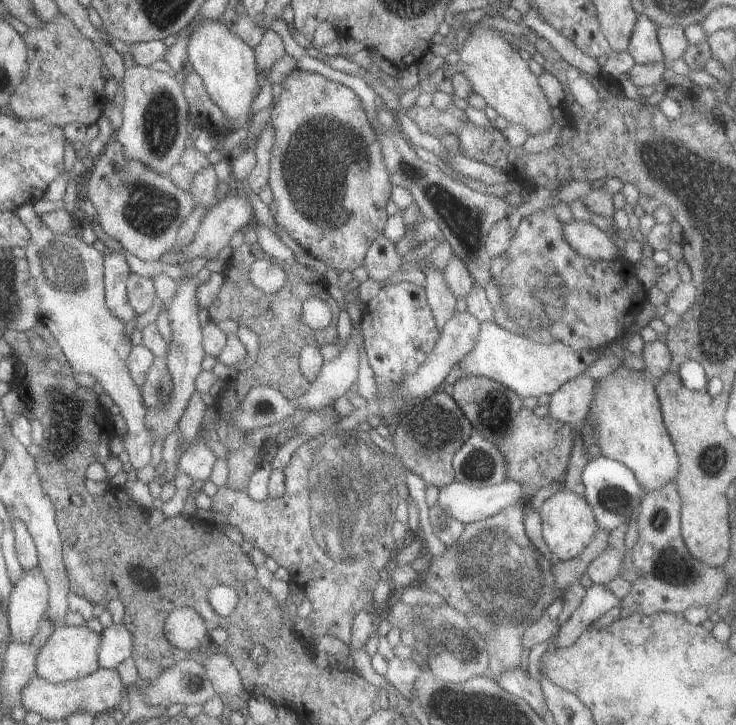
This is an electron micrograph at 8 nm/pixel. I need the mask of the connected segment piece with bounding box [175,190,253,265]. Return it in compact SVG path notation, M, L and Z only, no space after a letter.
M233 190L227 193L227 196L211 207L205 216L200 220L197 230L195 230L191 242L188 242L179 252L177 252L176 264L185 263L192 258L203 256L203 258L212 259L217 257L219 250L229 244L229 239L237 230L245 230L253 224L252 208L249 200L241 198L234 194Z

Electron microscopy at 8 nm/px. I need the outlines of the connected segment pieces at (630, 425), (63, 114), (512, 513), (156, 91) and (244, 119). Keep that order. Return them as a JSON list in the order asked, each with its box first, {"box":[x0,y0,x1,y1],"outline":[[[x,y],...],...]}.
[{"box":[584,365,679,493],"outline":[[[618,365],[611,373],[595,380],[593,400],[584,420],[591,426],[599,455],[626,466],[643,493],[671,482],[679,466],[662,421],[655,384],[656,381],[647,374]]]},{"box":[4,13,107,128],"outline":[[[61,13],[47,22],[43,21],[41,28],[28,28],[20,36],[26,46],[27,74],[21,84],[15,86],[4,110],[17,118],[41,120],[57,128],[63,128],[71,122],[81,123],[86,127],[96,123],[107,100],[103,94],[103,84],[106,80],[101,77],[101,54],[97,52],[93,42],[85,38],[73,26],[73,22]]]},{"box":[418,504,563,622],"outline":[[[513,504],[511,506],[507,506],[507,508],[503,508],[503,510],[499,510],[499,512],[493,514],[493,516],[489,516],[484,518],[483,520],[473,521],[472,523],[467,523],[457,541],[453,546],[446,546],[445,550],[439,554],[439,556],[426,556],[426,559],[429,561],[429,566],[427,566],[427,570],[419,574],[418,584],[422,589],[426,591],[426,593],[436,592],[444,598],[445,603],[447,603],[453,610],[457,612],[465,612],[465,614],[469,614],[469,612],[497,612],[497,620],[501,620],[501,616],[505,616],[504,622],[525,622],[525,620],[536,620],[541,614],[545,613],[545,609],[551,602],[553,602],[556,598],[560,597],[562,599],[563,591],[559,590],[559,588],[555,588],[555,584],[553,584],[553,575],[551,572],[552,565],[548,558],[545,558],[541,552],[539,552],[532,544],[529,542],[527,536],[525,536],[525,532],[523,530],[523,504]]]},{"box":[113,64,190,177],"outline":[[[133,64],[124,68],[119,84],[123,90],[122,120],[114,130],[113,138],[121,144],[123,158],[137,160],[148,166],[149,170],[167,177],[185,150],[190,126],[187,101],[179,82],[171,72]]]},{"box":[185,20,261,131],"outline":[[[199,20],[187,36],[185,52],[192,70],[201,77],[207,96],[213,104],[217,104],[217,108],[229,122],[230,130],[235,131],[247,125],[252,117],[251,102],[257,96],[261,85],[252,48],[227,30],[222,21]]]}]

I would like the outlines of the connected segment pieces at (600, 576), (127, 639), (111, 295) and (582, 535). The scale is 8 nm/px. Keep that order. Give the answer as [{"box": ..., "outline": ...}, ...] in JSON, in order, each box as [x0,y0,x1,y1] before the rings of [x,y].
[{"box":[585,522,628,585],"outline":[[[625,522],[608,532],[607,548],[589,562],[585,574],[593,584],[605,585],[618,576],[621,562],[625,558],[624,551],[627,550],[623,545],[623,534],[628,525],[628,522]]]},{"box":[97,622,135,669],"outline":[[[112,622],[100,632],[100,637],[97,649],[99,669],[115,669],[135,649],[131,633],[122,622]]]},{"box":[102,251,137,325],"outline":[[[106,251],[106,254],[102,255],[102,270],[105,306],[115,318],[123,320],[125,325],[137,315],[127,302],[126,278],[130,271],[124,253]]]},{"box":[538,489,597,561],"outline":[[[562,489],[551,494],[538,508],[541,520],[541,534],[547,548],[558,561],[576,557],[593,538],[597,525],[593,518],[591,506],[582,496]]]}]

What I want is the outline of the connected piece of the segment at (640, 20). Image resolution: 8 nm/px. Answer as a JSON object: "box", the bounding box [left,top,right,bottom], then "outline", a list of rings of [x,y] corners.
{"box":[626,15,664,64],"outline":[[[643,15],[636,17],[626,48],[634,64],[653,64],[664,60],[656,38],[657,27]]]}

